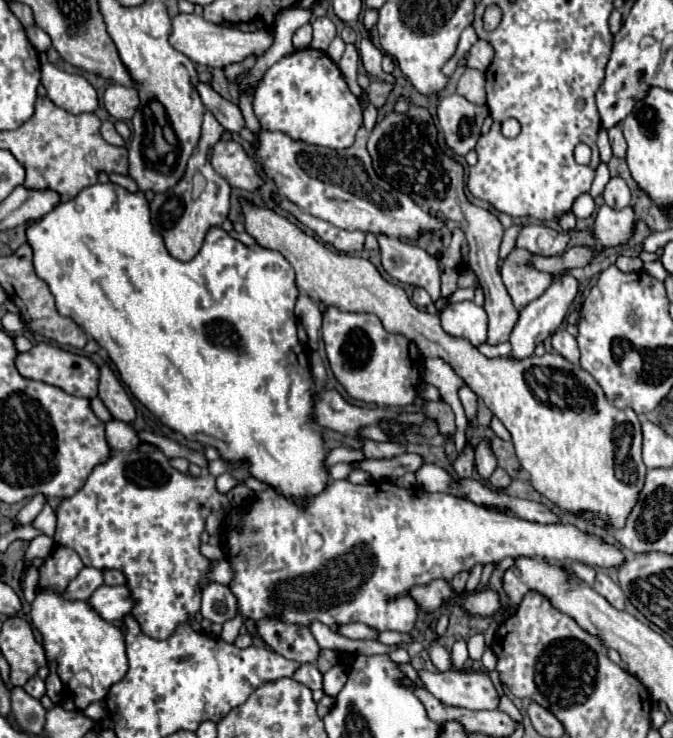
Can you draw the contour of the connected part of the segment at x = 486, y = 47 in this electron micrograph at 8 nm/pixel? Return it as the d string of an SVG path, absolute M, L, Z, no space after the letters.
M480 39L472 45L470 53L468 53L468 65L478 69L478 71L486 71L488 65L492 63L492 57L494 57L494 49L488 41Z

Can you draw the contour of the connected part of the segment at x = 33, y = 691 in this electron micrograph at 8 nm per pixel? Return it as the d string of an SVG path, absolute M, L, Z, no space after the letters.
M34 675L34 677L28 679L28 683L24 685L24 691L26 691L28 695L40 699L40 697L46 693L46 687L44 687L44 681L42 681L38 675Z

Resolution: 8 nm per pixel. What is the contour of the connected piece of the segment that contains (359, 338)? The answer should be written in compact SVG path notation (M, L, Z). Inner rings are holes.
M328 307L322 321L322 339L330 369L352 399L378 407L406 407L414 401L422 373L422 357L406 337L388 333L376 315L344 313Z

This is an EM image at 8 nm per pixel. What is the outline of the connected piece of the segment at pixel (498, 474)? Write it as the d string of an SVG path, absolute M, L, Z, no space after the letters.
M500 467L492 473L492 477L490 477L488 481L490 481L490 483L492 483L492 487L494 487L494 489L498 489L498 491L500 491L500 489L506 489L506 487L512 483L510 475L508 475L504 469L500 469Z

